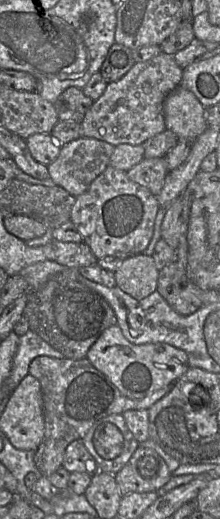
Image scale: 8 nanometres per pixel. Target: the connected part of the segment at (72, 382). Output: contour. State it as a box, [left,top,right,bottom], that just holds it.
[29,356,173,476]

